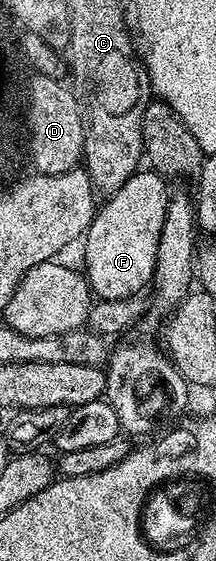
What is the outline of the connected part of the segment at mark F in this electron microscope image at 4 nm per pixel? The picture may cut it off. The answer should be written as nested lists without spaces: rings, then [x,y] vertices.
[[[152,171],[134,173],[109,201],[98,208],[93,222],[83,234],[85,241],[85,266],[83,272],[89,288],[100,300],[123,300],[136,297],[144,285],[153,280],[157,268],[159,239],[163,219],[169,206],[170,186],[166,178]]]

